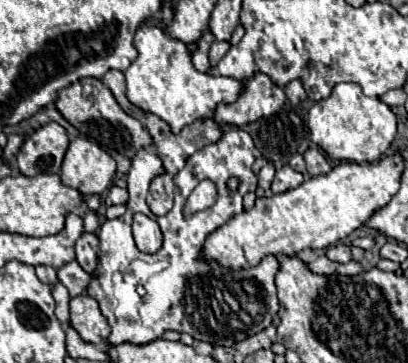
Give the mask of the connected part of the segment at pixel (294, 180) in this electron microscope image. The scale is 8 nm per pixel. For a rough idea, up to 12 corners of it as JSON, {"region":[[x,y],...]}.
{"region":[[284,165],[276,171],[272,193],[284,193],[304,181],[302,173]]}

